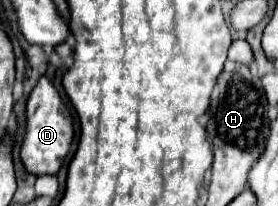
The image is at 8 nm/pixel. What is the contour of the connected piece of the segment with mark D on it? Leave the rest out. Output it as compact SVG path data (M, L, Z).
M40 77L26 101L26 135L20 147L20 161L24 169L32 175L40 175L40 173L54 175L62 167L70 151L72 137L74 137L74 127L72 127L72 115L68 107L60 99L52 83L46 77Z

